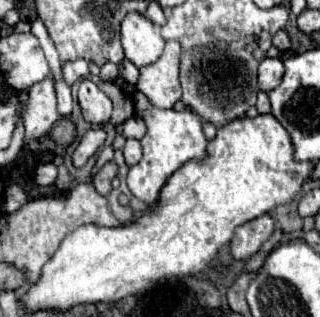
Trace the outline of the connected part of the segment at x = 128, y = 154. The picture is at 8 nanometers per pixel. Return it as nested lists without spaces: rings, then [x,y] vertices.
[[[129,138],[125,148],[123,148],[123,154],[125,154],[125,162],[131,166],[131,164],[137,164],[141,160],[141,142],[135,140],[135,138]]]

